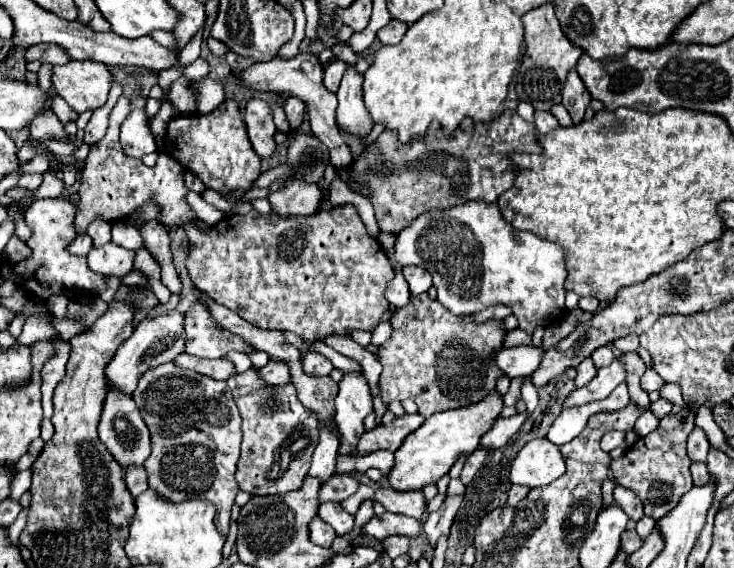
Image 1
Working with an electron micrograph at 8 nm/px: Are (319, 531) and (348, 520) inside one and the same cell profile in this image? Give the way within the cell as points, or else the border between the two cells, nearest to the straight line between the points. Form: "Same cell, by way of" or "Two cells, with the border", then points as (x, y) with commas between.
Two cells, with the border (317, 516), (320, 516), (320, 519), (322, 519), (322, 521), (328, 523), (328, 525), (330, 525), (330, 527), (334, 529), (337, 536)

